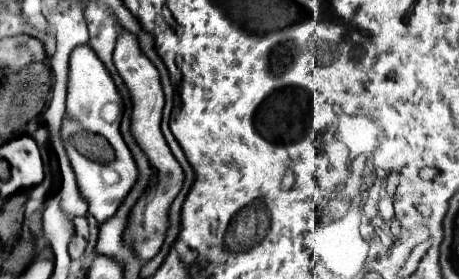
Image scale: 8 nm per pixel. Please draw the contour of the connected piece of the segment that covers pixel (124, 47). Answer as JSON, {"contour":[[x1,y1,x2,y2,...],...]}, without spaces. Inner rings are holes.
{"contour":[[127,30,119,32,113,62,115,62,121,78,125,80,125,84,131,92,131,98,133,98,131,130,133,130,139,146,143,148,143,152,149,156,151,166,155,168,155,182,151,184,151,190,147,190,139,198,139,202,135,204,135,208,131,210,131,216,129,216,129,238,133,238,137,242,137,256,143,262,147,262,163,246,163,240,165,240,165,234,169,228,169,206,173,204,173,200,181,192,185,174,183,174,183,168,179,166,179,162,175,160,173,152,169,150,169,146,163,138,163,132,161,132,161,116,163,116,163,106,165,106,161,76,159,76,157,68,153,66,153,62,141,52,139,42,131,32,127,32]]}

